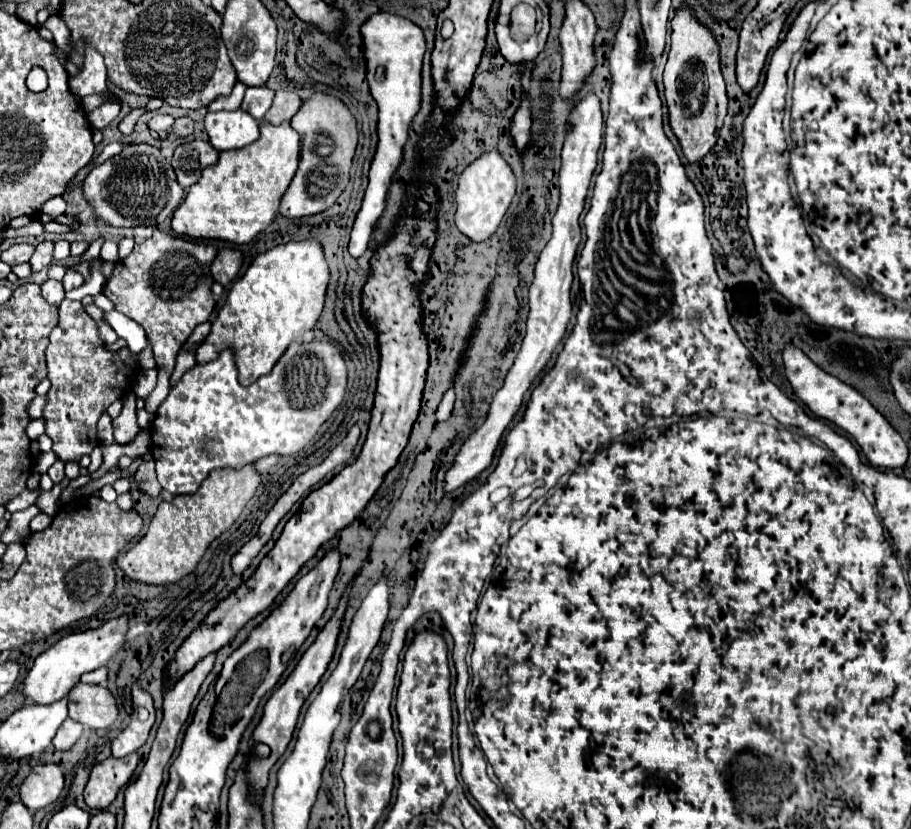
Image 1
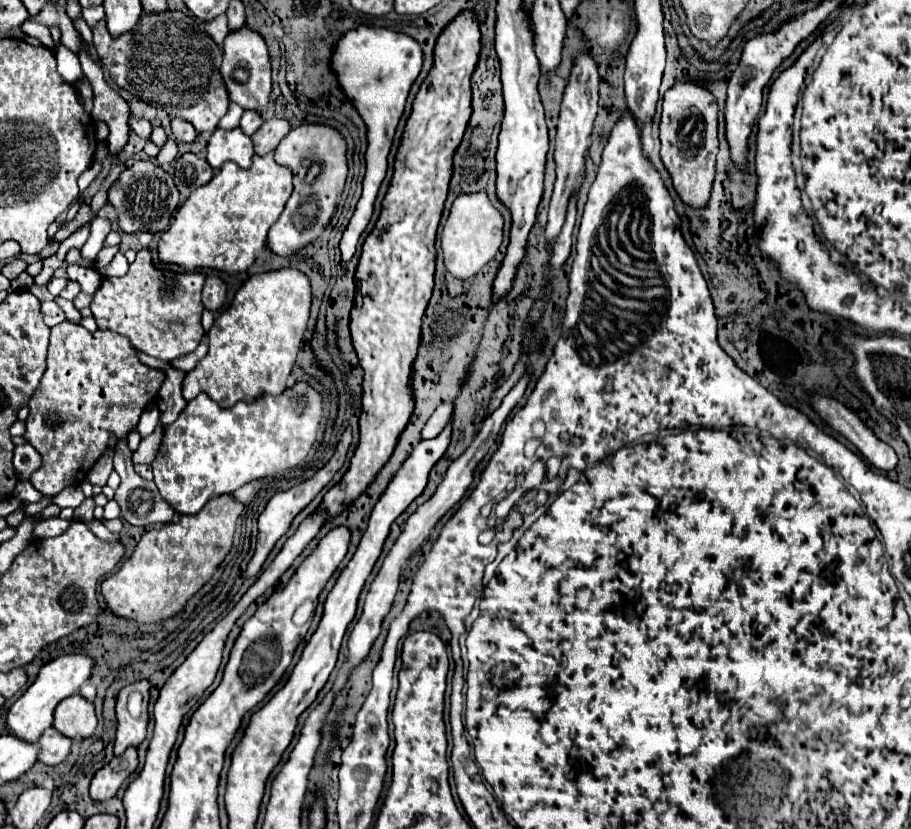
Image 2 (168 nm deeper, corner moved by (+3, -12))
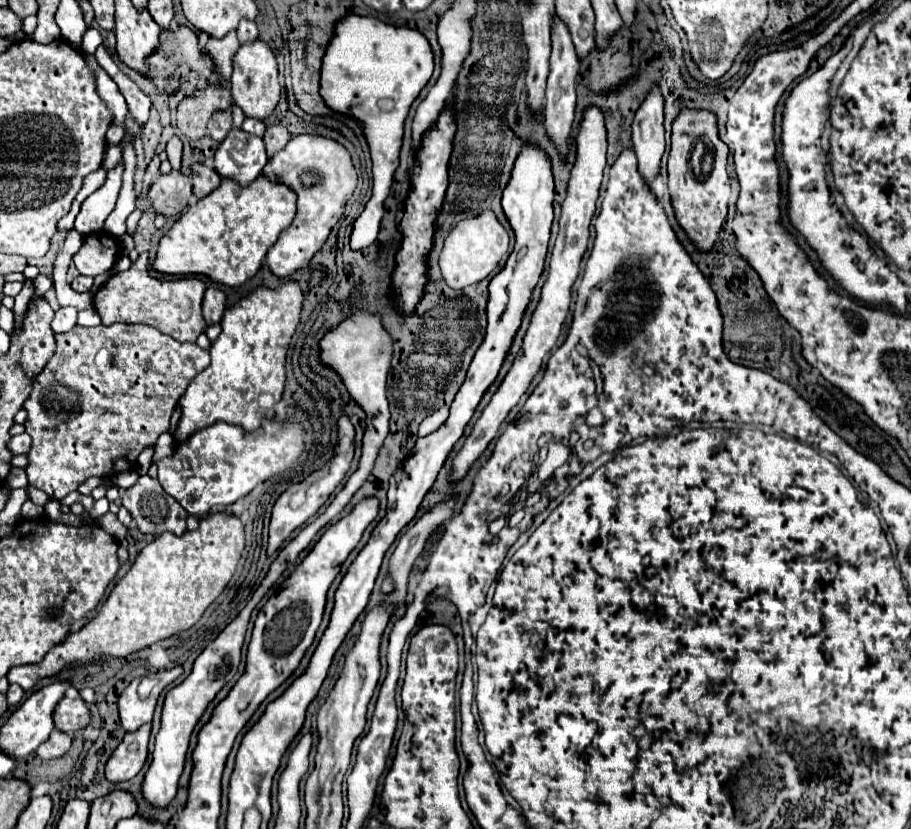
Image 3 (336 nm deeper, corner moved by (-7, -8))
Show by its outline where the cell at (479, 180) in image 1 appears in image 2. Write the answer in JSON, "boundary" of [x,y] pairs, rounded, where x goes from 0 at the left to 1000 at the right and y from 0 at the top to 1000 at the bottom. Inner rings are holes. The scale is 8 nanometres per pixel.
{"boundary":[[[528,230],[521,235],[506,235],[499,240],[493,264],[484,281],[488,324],[502,337],[517,337],[543,310],[543,305],[550,298],[550,291],[552,291],[552,262],[537,245],[535,233]]]}

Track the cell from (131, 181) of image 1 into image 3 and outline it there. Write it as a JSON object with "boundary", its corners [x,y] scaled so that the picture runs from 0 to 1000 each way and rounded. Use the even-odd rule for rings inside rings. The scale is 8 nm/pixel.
{"boundary":[[[199,206],[177,209],[161,230],[161,247],[181,264],[194,262],[203,255],[210,238],[210,216]]]}

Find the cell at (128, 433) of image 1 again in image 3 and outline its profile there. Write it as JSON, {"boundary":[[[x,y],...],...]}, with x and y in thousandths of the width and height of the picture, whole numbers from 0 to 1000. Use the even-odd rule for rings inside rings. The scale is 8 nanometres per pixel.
{"boundary":[[[153,575],[150,583],[137,592],[133,592],[133,602],[135,609],[142,614],[144,624],[150,628],[150,636],[157,643],[179,643],[179,641],[188,641],[192,645],[201,645],[205,633],[205,616],[201,616],[201,612],[196,612],[196,607],[192,607],[192,602],[188,602],[188,597],[183,597],[179,592],[179,587],[172,583],[172,578],[166,575]]]}

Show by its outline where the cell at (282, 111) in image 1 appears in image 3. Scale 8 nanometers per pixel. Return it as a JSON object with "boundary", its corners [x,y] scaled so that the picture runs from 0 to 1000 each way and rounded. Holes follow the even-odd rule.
{"boundary":[[[297,151],[297,153],[293,153],[291,165],[289,165],[293,187],[300,189],[304,182],[308,182],[308,180],[317,172],[319,165],[322,165],[322,163],[319,163],[311,151]]]}

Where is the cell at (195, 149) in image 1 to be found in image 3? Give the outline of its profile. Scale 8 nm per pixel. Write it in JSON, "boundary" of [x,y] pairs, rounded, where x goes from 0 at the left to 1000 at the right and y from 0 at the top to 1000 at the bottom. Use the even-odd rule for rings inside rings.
{"boundary":[[[214,197],[210,201],[207,214],[210,214],[210,221],[212,221],[212,233],[218,240],[229,235],[243,221],[243,216],[240,216],[240,211],[236,211],[234,201],[227,201],[225,197]]]}

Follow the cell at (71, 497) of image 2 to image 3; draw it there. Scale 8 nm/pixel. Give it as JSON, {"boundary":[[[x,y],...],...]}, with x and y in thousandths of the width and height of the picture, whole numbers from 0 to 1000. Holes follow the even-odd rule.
{"boundary":[[[56,602],[47,614],[49,614],[49,624],[52,626],[58,626],[58,628],[67,628],[69,631],[69,619],[67,619],[67,607],[65,604]]]}

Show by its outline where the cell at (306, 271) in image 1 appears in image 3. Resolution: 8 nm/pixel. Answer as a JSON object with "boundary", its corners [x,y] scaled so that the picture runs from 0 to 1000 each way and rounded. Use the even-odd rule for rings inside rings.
{"boundary":[[[317,337],[304,349],[282,346],[247,375],[243,385],[245,399],[229,421],[229,443],[207,462],[196,481],[201,501],[190,525],[194,532],[203,532],[212,520],[240,505],[260,510],[269,520],[280,520],[289,503],[300,501],[300,491],[286,489],[286,479],[295,476],[297,484],[304,486],[311,476],[315,462],[315,423],[330,387],[330,373],[333,351],[324,337]]]}

